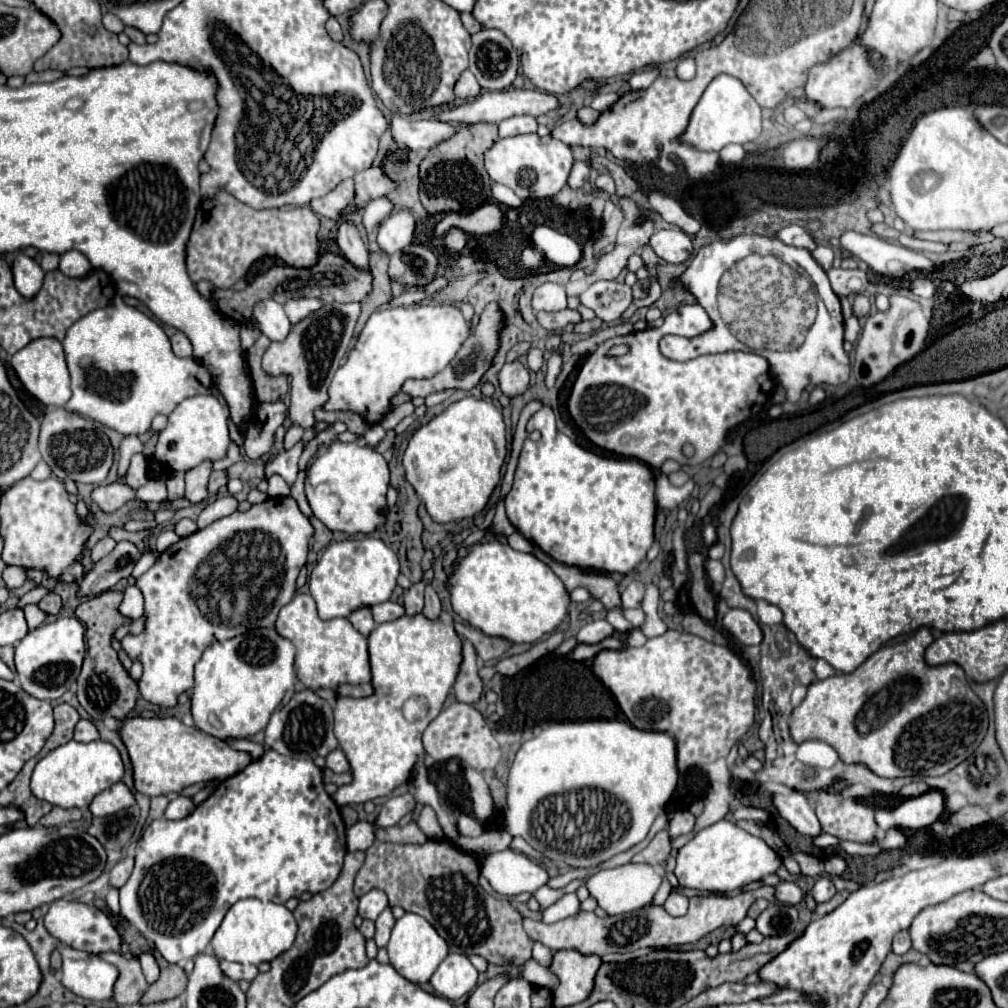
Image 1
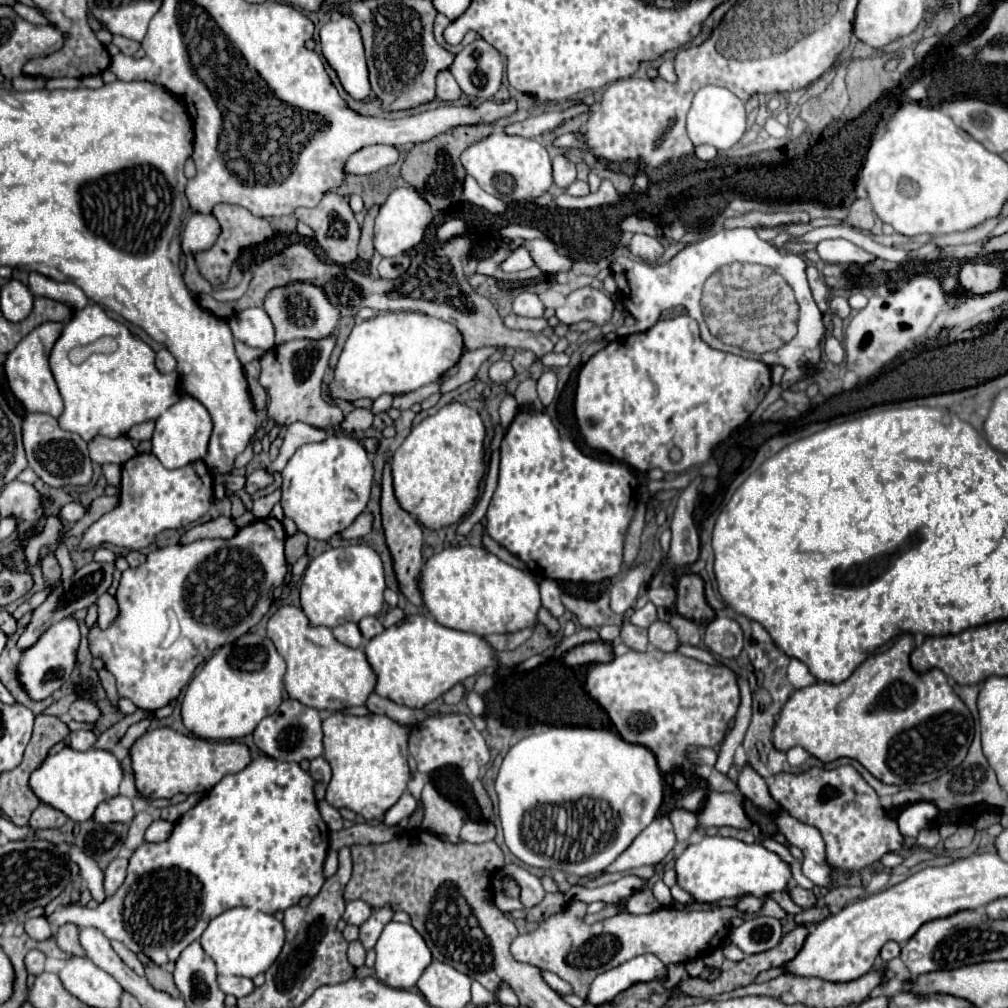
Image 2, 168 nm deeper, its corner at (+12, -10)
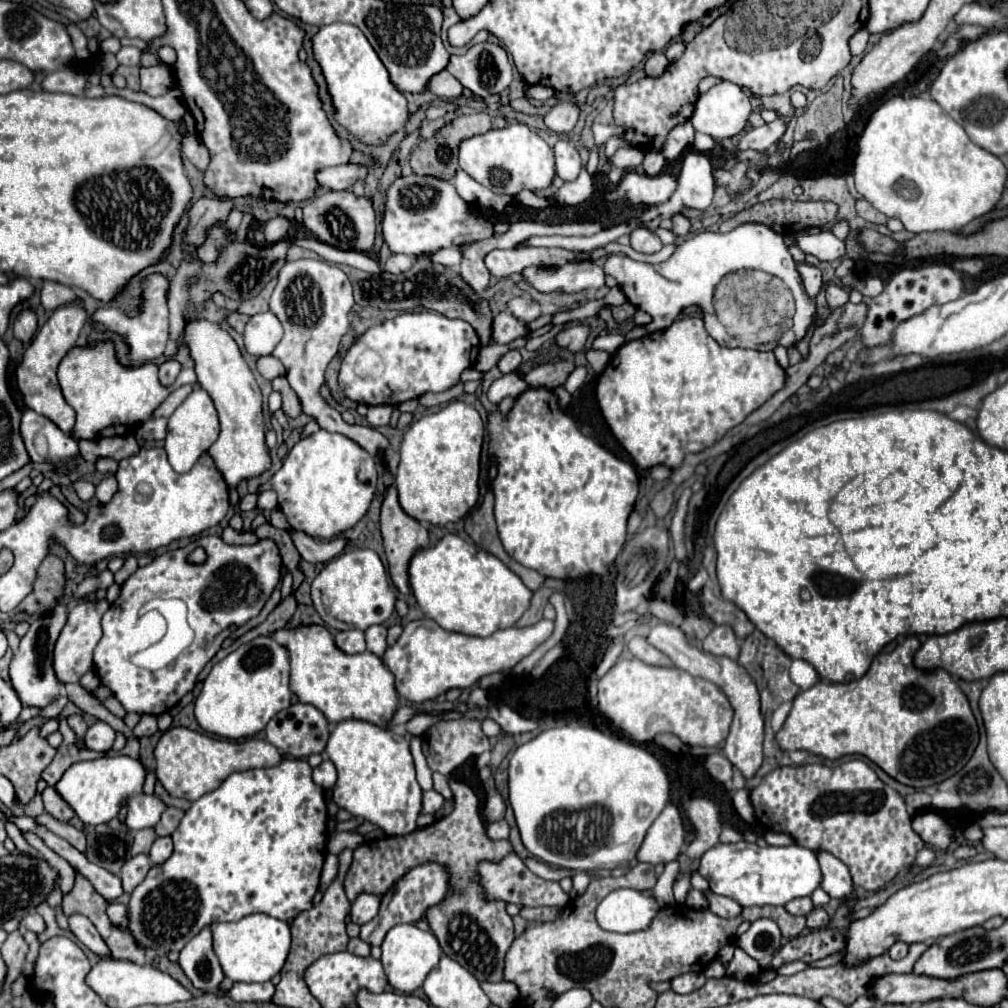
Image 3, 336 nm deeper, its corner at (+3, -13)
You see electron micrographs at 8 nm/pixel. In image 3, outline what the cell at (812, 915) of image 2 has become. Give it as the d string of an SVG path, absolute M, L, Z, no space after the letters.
M815 908L809 916L807 916L807 926L809 928L823 928L829 924L829 914L823 908Z

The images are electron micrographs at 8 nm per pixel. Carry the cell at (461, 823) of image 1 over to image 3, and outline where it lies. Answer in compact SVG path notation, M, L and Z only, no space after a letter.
M505 820L487 824L487 830L485 830L485 832L487 832L487 836L489 836L491 840L505 840L505 838L509 838L509 826L507 826Z

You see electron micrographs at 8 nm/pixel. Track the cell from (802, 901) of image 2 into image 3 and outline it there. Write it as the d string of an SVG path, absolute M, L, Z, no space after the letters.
M795 898L793 902L789 902L787 906L785 906L791 914L803 914L803 916L807 916L815 906L813 906L813 902L811 902L811 898Z

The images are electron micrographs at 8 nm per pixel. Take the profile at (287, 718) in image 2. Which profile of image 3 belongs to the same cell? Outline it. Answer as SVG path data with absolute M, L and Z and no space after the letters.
M293 704L287 710L281 710L271 718L271 722L265 728L267 740L281 750L283 754L289 754L293 758L307 758L311 754L321 754L329 740L329 722L327 718L311 704Z

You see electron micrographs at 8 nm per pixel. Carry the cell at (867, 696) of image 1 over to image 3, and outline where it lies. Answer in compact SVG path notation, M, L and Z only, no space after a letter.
M907 636L905 642L899 644L893 652L877 654L863 678L847 684L817 682L809 690L799 692L783 728L775 736L777 744L787 752L807 750L829 760L837 760L847 754L861 754L875 762L897 782L913 788L941 784L943 780L955 776L975 752L979 742L979 728L969 700L945 670L923 672L913 666L913 654L919 646L921 642L915 636Z

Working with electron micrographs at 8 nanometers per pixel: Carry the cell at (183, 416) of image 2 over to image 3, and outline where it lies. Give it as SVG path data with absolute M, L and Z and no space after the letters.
M195 388L185 402L169 416L169 426L167 426L167 438L165 438L165 450L169 456L169 464L173 466L175 472L183 474L193 468L197 458L209 450L209 446L217 440L219 436L219 420L217 420L217 410L209 398L209 394L203 388Z

